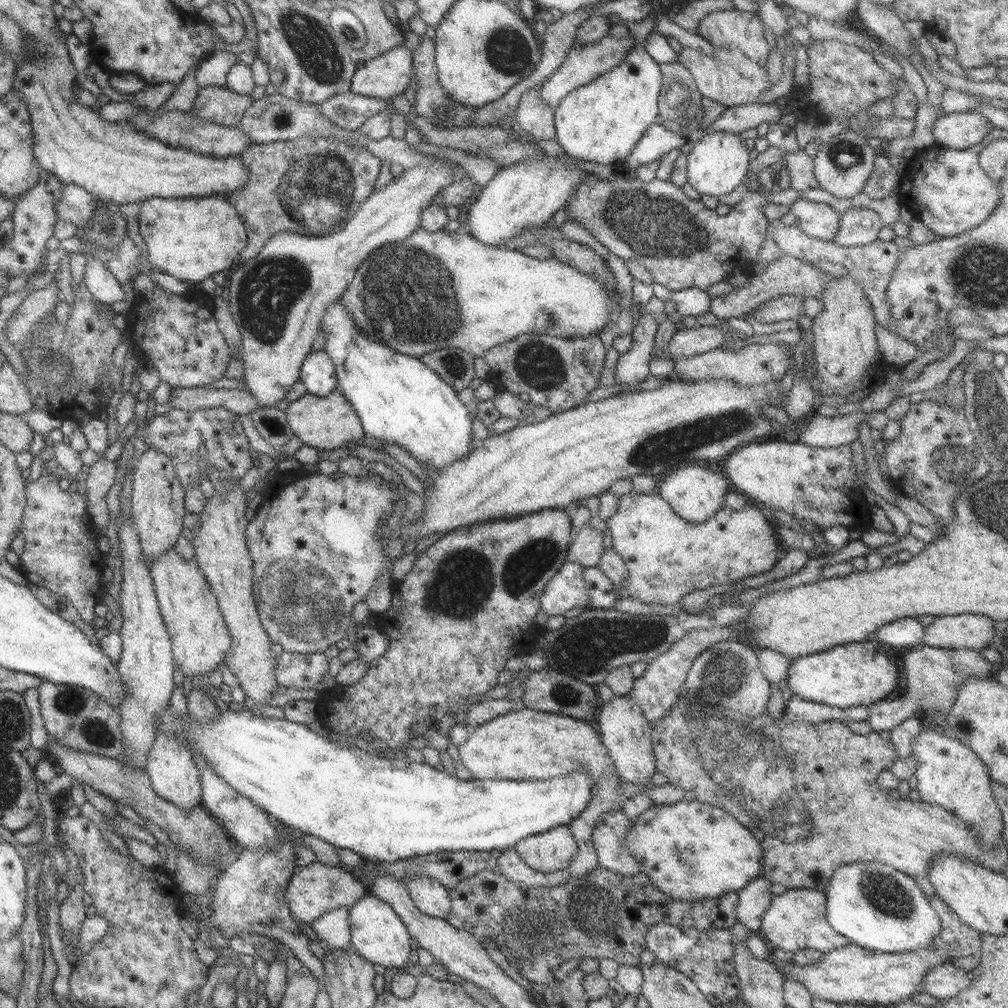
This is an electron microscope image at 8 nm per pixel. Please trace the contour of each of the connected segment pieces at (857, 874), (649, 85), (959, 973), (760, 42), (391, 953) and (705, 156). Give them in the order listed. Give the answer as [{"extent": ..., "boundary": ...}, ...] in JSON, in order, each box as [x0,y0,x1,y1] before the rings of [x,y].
[{"extent":[823,861,941,954],"boundary":[[[854,861],[840,863],[831,874],[829,885],[823,890],[826,895],[826,918],[832,928],[845,936],[850,943],[863,946],[868,950],[902,954],[912,950],[932,950],[934,937],[941,931],[941,920],[931,907],[926,896],[914,879],[890,865],[878,861]]]},{"extent":[555,32,663,168],"boundary":[[[635,32],[636,45],[626,59],[586,86],[575,88],[555,108],[556,141],[568,156],[617,168],[663,112],[659,102],[663,74],[646,52],[646,34]]]},{"extent":[922,962,972,999],"boundary":[[[944,962],[934,967],[922,981],[922,992],[928,992],[939,999],[956,997],[972,985],[972,974],[954,966],[954,962]]]},{"extent":[698,8,772,67],"boundary":[[[736,8],[731,10],[720,10],[719,12],[710,12],[700,20],[698,33],[706,41],[718,48],[740,48],[746,58],[752,62],[766,67],[769,60],[769,52],[772,50],[765,38],[764,24],[760,16],[753,12],[740,12]]]},{"extent":[350,894,412,971],"boundary":[[[366,894],[350,907],[351,942],[362,958],[391,971],[402,971],[412,954],[412,937],[398,913],[383,900]]]},{"extent":[687,132,750,196],"boundary":[[[714,132],[714,134],[702,136],[700,140],[694,141],[691,150],[687,154],[688,184],[691,184],[701,195],[724,196],[724,194],[732,192],[747,178],[750,147],[745,145],[739,134]]]}]

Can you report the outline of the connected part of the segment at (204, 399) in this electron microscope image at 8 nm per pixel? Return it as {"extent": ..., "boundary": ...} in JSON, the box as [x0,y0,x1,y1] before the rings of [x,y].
{"extent":[169,387,259,414],"boundary":[[[174,387],[169,403],[172,409],[192,412],[207,408],[225,408],[234,414],[250,414],[259,406],[255,396],[241,389],[208,387]]]}

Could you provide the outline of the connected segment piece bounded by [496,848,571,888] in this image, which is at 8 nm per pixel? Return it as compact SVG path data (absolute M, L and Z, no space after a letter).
M515 848L501 852L497 858L496 872L526 888L535 886L552 888L566 882L571 876L568 869L558 872L538 872L521 859Z

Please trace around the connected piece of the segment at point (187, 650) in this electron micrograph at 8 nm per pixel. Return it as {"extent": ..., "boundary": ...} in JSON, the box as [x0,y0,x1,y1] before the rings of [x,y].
{"extent":[151,548,231,678],"boundary":[[[170,548],[168,552],[162,553],[153,560],[151,573],[160,614],[162,614],[164,624],[171,636],[176,668],[180,667],[184,676],[194,678],[194,676],[203,675],[206,677],[208,672],[212,672],[220,662],[223,662],[223,658],[231,647],[231,636],[220,611],[220,606],[218,606],[218,600],[212,594],[210,583],[198,566],[196,558],[185,559],[176,552],[175,548]]]}

